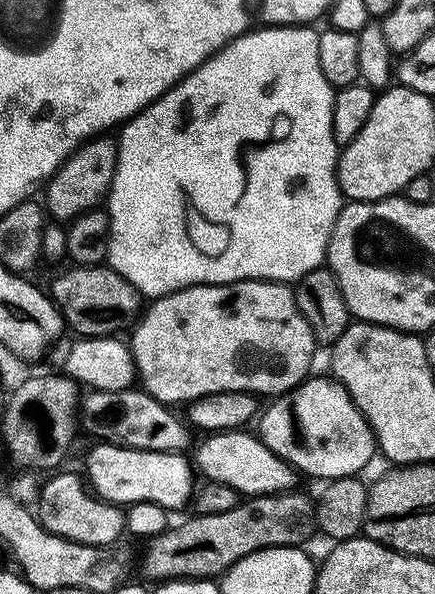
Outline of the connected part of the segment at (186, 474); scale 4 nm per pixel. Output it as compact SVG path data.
M95 444L87 458L87 478L90 489L104 502L130 508L140 502L152 502L168 512L179 510L195 490L196 471L182 453L158 454L148 450L124 450L122 446Z

